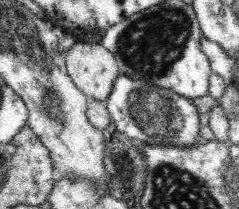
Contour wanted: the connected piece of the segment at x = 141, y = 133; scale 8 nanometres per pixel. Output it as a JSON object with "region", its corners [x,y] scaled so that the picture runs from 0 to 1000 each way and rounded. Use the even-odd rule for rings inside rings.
{"region":[[[502,354],[439,498],[485,622],[590,694],[824,708],[858,679],[824,507],[732,440]]]}

